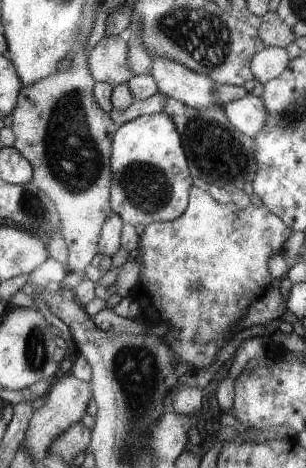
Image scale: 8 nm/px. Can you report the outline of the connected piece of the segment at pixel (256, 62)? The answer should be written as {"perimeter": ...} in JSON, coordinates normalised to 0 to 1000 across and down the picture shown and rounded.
{"perimeter":[[[866,98],[827,126],[820,150],[837,171],[856,179],[912,165],[938,139],[944,139],[944,118],[931,103],[899,98]]]}

